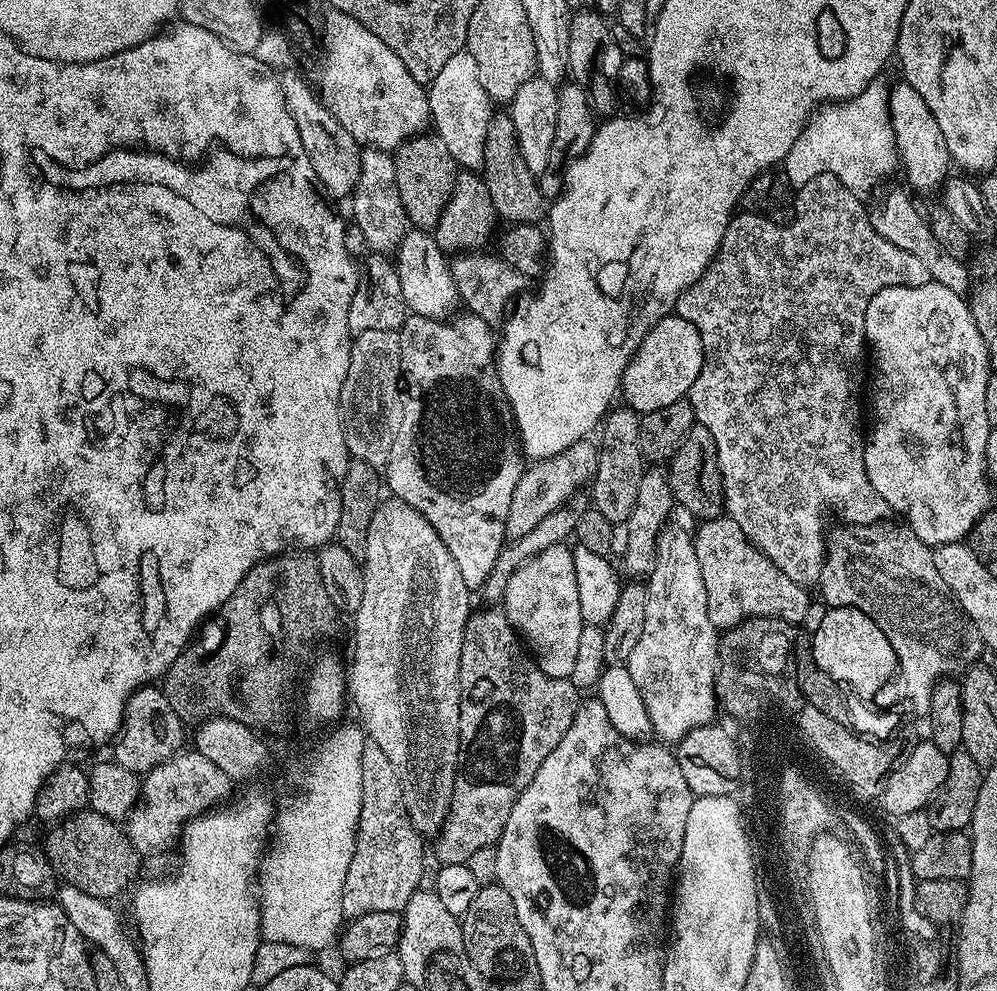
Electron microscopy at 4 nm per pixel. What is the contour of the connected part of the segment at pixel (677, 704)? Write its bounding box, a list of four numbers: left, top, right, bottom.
[626,523,721,742]

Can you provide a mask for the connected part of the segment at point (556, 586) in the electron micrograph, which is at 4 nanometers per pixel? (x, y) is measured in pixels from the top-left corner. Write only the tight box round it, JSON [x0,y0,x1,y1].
[502,544,584,680]

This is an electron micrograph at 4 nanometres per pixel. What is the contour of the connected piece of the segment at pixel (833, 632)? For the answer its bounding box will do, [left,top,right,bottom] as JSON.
[811,608,898,698]

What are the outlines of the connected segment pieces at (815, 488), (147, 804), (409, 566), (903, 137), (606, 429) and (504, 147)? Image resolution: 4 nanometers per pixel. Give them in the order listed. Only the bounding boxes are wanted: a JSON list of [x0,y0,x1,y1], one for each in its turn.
[[674,174,931,586],[126,750,234,854],[346,502,474,838],[888,82,953,193],[591,406,646,525],[482,115,546,225]]

